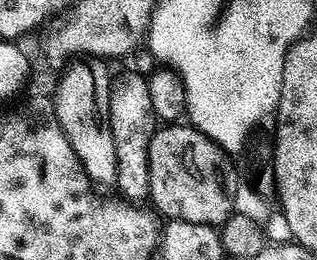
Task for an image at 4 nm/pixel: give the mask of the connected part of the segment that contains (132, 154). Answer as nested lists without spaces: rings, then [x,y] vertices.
[[[128,75],[112,88],[110,97],[110,129],[114,133],[114,153],[116,154],[115,190],[125,195],[125,200],[136,205],[149,202],[150,171],[148,169],[148,145],[158,120],[152,114],[150,89],[147,80],[136,75]]]

